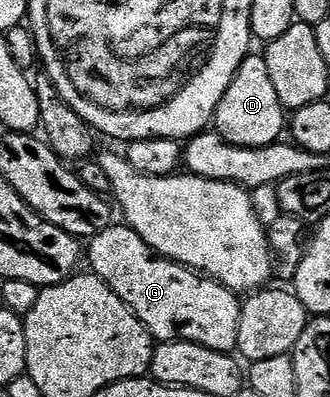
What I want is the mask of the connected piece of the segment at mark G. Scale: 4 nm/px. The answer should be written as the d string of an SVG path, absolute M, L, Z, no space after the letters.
M128 225L110 226L88 243L89 270L129 305L130 311L155 340L195 343L213 351L233 352L238 345L242 303L230 288L183 267L152 250Z

